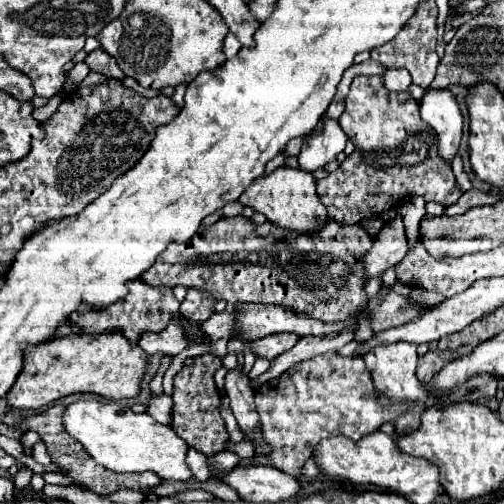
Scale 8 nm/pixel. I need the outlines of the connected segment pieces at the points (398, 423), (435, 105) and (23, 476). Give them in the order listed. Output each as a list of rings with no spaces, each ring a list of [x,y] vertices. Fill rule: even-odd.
[[[396,342],[396,344],[388,344],[388,346],[376,346],[374,350],[370,350],[364,356],[366,368],[372,374],[372,382],[374,382],[374,392],[376,398],[382,406],[392,406],[392,404],[404,404],[408,402],[408,408],[402,416],[398,416],[394,420],[394,430],[396,434],[410,434],[420,426],[420,414],[426,408],[428,402],[428,392],[422,388],[422,384],[418,382],[414,370],[416,370],[416,344],[410,342]]]
[[[428,88],[420,102],[420,116],[438,134],[438,154],[452,164],[462,138],[462,114],[456,98],[448,90]]]
[[[23,466],[15,475],[14,486],[18,492],[23,492],[26,485],[30,484],[33,472],[27,467]]]

